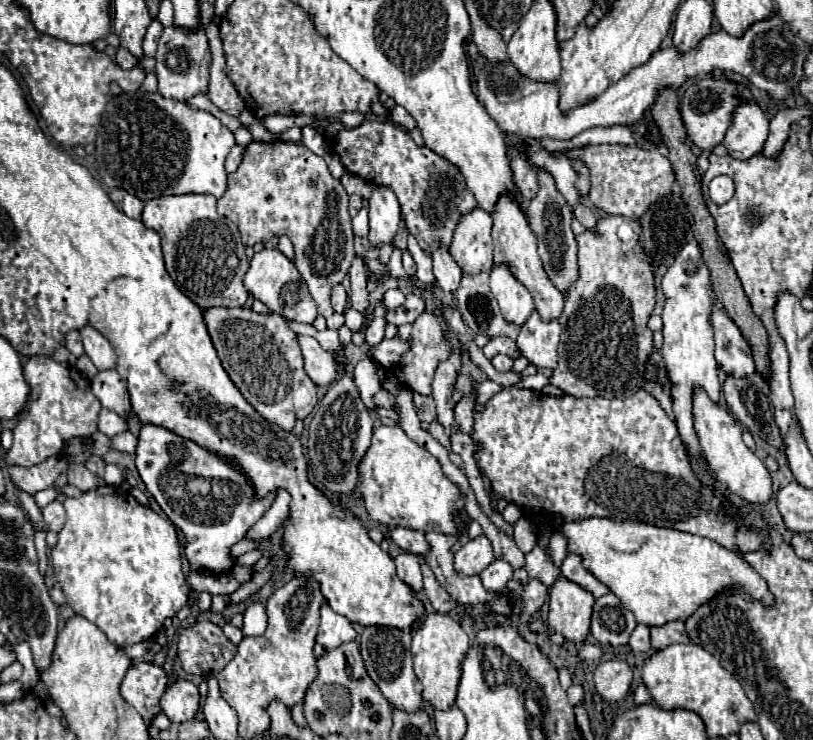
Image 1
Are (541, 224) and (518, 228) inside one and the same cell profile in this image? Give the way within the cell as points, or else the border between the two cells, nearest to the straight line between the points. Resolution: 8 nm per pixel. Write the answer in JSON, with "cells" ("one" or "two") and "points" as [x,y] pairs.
{"cells":"two","points":[[527,215],[530,226],[537,238],[538,252],[542,259],[544,270],[548,278],[554,283],[554,286],[557,286],[558,290],[565,293]]}

